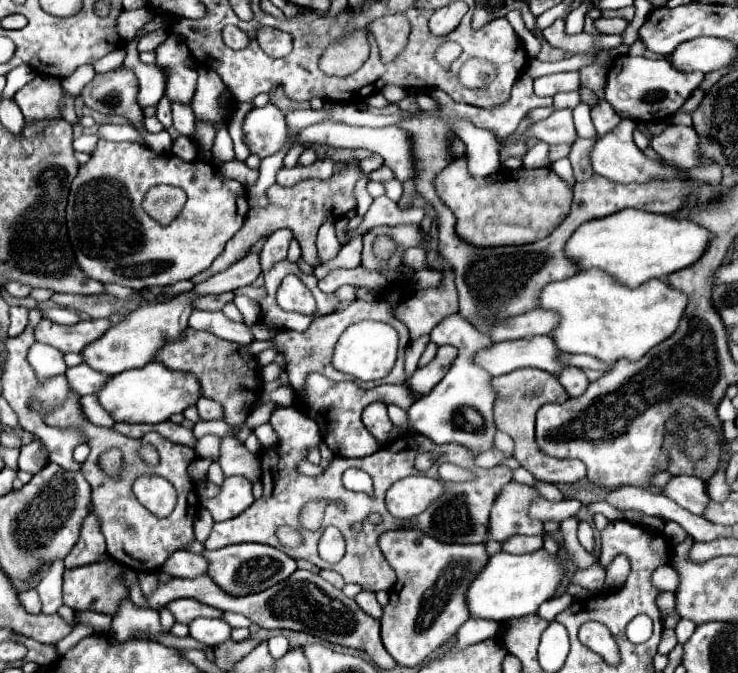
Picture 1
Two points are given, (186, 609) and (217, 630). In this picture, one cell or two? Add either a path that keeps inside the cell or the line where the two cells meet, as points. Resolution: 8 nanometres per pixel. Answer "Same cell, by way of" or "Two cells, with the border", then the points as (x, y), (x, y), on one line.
Two cells, with the border (189, 625), (189, 622), (192, 622), (195, 618), (220, 618)

